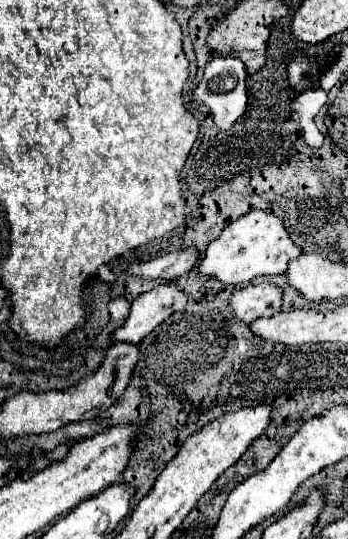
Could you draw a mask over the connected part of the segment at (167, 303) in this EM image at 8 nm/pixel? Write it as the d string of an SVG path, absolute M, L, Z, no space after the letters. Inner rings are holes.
M162 283L134 299L130 315L112 335L114 341L142 341L174 311L184 309L186 295L176 283Z

